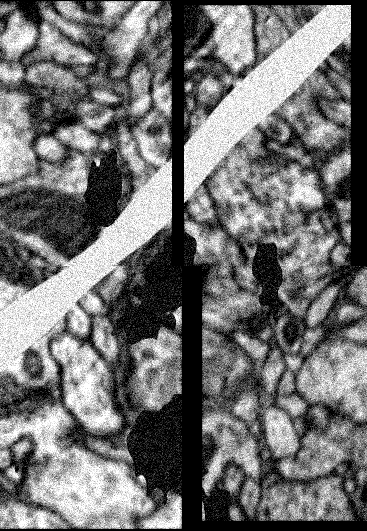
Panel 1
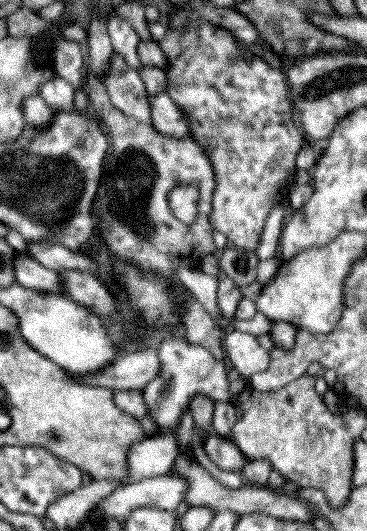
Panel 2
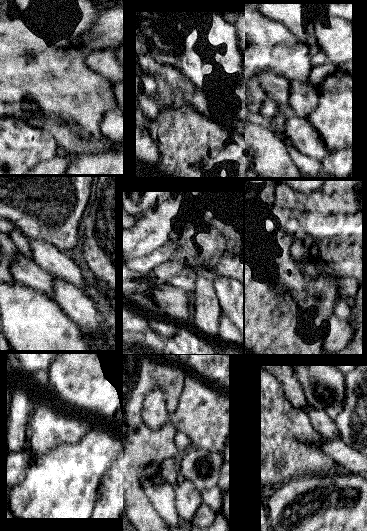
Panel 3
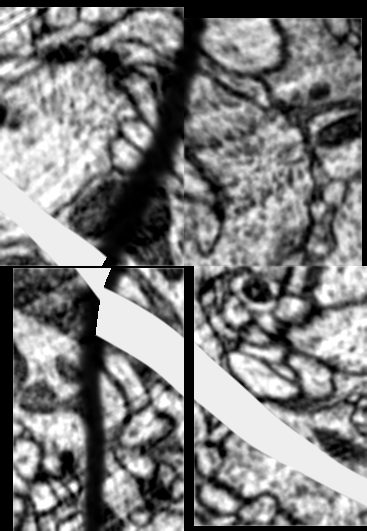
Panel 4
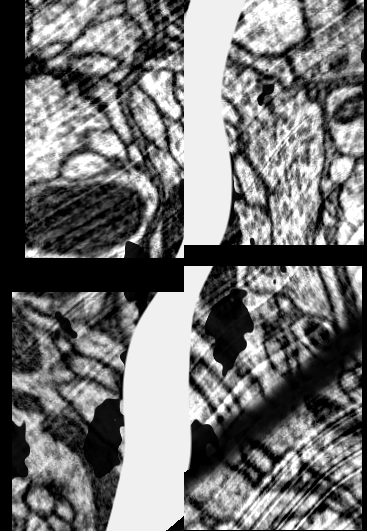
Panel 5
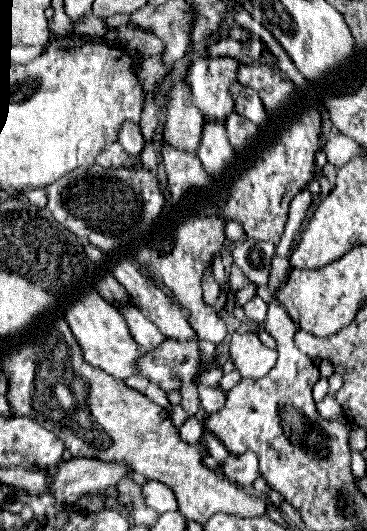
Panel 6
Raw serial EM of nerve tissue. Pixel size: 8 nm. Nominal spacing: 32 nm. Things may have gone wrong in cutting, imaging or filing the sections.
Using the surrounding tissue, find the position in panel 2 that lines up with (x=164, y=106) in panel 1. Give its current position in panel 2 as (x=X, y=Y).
(x=124, y=43)

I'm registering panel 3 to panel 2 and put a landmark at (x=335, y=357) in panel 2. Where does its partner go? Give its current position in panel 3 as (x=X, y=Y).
(x=314, y=222)

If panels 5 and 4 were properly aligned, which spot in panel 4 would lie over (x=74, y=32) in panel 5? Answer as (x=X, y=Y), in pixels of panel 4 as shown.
(x=116, y=12)

